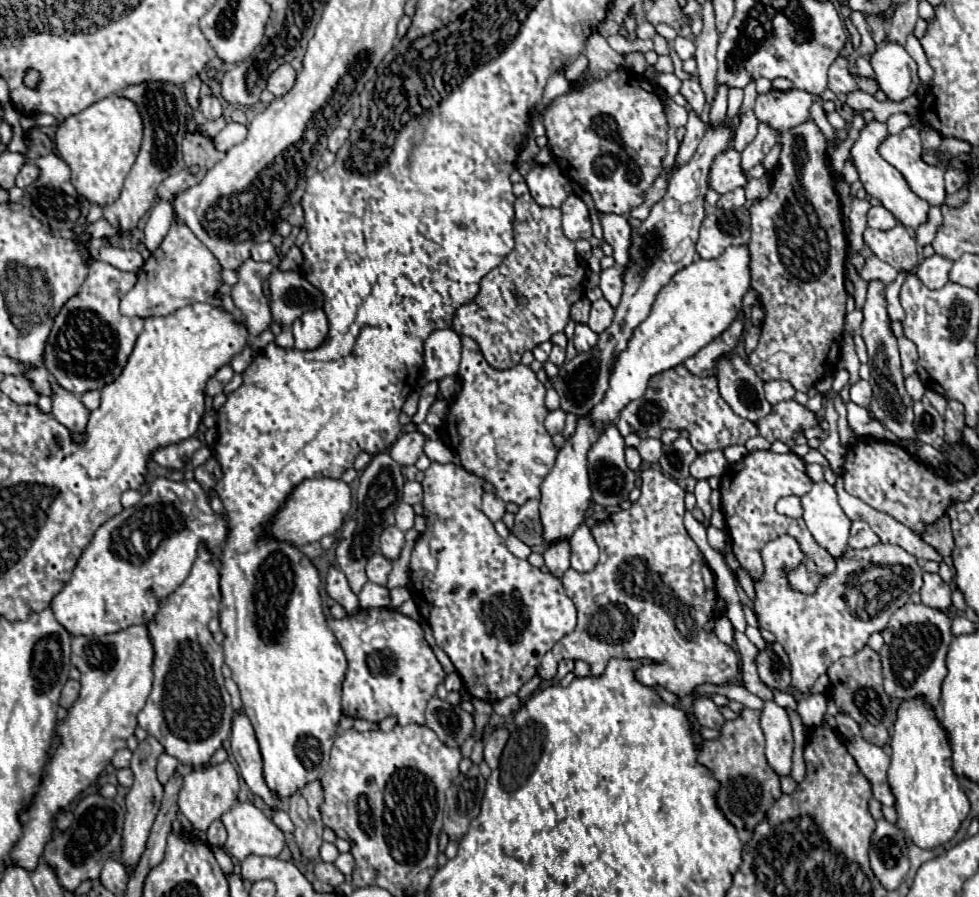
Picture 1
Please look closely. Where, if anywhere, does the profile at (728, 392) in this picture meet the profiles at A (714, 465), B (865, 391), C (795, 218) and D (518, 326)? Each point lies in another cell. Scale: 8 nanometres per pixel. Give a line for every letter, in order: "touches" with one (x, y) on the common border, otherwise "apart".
A: apart
B: apart
C: touches (755, 372)
D: apart

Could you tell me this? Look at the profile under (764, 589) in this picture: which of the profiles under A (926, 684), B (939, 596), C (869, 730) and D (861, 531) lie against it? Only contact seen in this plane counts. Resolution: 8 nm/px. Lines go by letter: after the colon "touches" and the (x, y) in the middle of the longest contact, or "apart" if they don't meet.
A: touches (894, 612)
B: touches (922, 582)
C: touches (845, 656)
D: touches (864, 548)

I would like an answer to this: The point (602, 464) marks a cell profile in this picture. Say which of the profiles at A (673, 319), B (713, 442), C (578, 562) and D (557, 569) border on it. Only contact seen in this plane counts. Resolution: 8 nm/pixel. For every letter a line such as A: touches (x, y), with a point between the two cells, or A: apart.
A: touches (586, 459)
B: touches (619, 430)
C: apart
D: apart

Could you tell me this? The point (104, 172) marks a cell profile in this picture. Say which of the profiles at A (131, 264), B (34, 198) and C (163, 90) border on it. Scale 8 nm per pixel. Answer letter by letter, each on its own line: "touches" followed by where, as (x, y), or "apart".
A: apart
B: touches (70, 178)
C: touches (139, 148)

